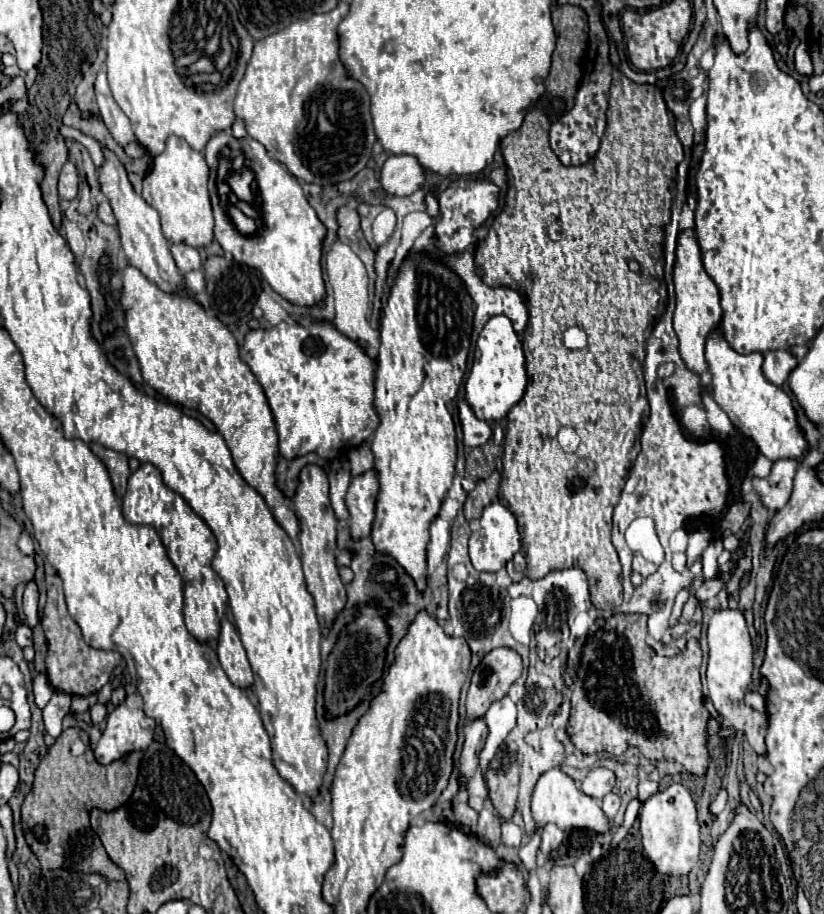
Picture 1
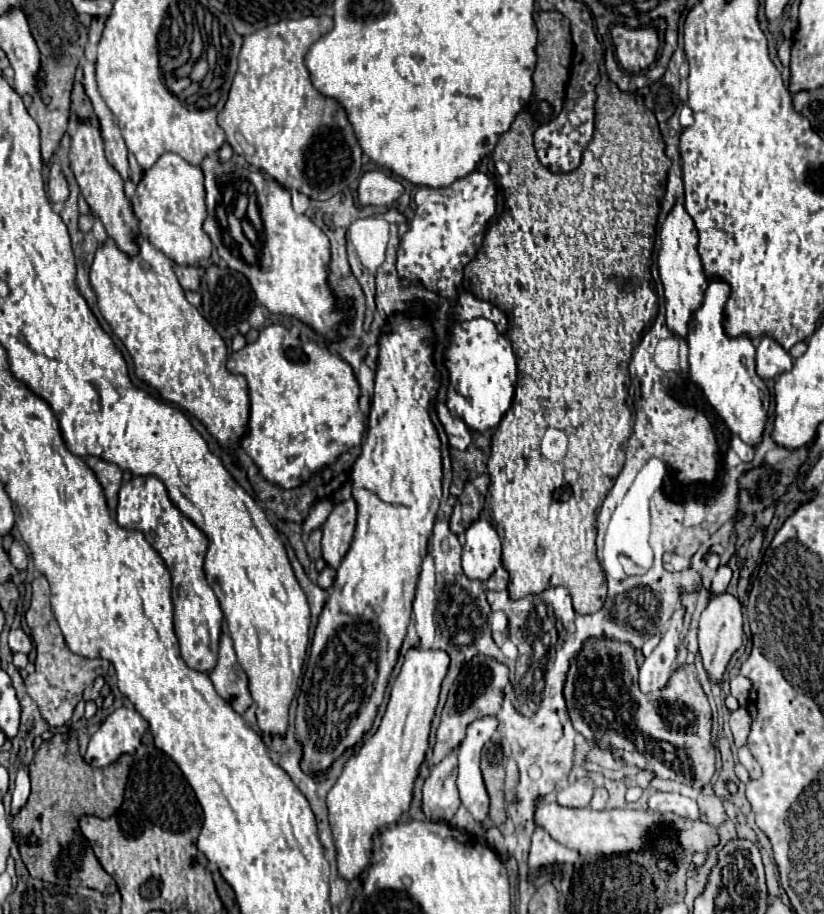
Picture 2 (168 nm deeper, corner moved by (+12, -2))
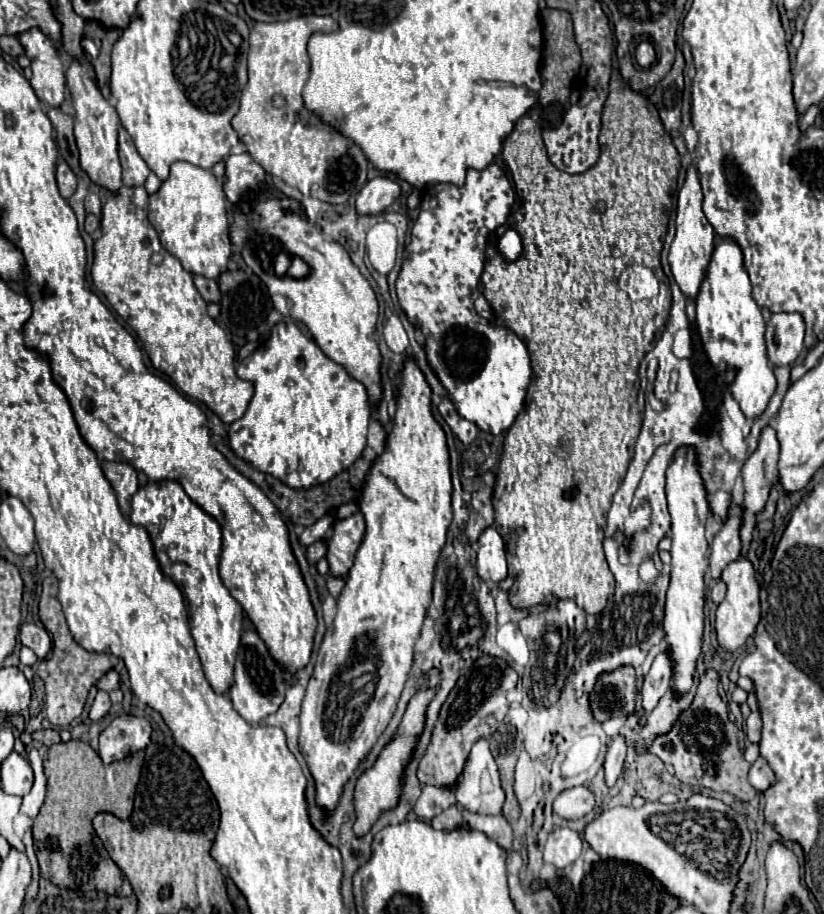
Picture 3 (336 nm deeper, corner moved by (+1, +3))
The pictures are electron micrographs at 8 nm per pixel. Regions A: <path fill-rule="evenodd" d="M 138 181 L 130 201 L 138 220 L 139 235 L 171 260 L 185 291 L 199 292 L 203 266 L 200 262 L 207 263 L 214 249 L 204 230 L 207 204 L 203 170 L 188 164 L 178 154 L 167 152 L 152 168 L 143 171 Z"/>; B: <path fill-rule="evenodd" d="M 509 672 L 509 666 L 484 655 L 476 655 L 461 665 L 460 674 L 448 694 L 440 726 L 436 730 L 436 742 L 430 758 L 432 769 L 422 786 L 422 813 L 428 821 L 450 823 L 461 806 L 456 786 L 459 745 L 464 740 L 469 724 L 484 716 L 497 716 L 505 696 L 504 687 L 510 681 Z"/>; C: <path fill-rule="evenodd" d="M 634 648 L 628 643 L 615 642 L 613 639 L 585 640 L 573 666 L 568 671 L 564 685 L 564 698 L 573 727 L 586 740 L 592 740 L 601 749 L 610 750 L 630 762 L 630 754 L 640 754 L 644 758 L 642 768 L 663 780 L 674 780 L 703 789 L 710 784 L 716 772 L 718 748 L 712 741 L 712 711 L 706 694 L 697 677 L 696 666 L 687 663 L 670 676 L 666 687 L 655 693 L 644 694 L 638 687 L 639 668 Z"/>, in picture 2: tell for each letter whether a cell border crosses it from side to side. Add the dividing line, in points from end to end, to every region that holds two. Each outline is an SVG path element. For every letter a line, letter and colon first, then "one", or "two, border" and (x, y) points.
A: two, border (173, 263), (187, 265), (200, 268)
B: two, border (458, 747), (454, 747), (432, 767)
C: one

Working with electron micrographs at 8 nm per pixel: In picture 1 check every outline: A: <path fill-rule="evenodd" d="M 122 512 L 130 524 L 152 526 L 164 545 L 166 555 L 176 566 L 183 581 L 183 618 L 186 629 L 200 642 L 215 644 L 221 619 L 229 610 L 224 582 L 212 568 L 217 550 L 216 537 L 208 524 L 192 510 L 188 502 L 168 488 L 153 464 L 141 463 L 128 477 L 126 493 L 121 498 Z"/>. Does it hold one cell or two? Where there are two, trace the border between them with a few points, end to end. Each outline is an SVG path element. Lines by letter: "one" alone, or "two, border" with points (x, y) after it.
A: one

